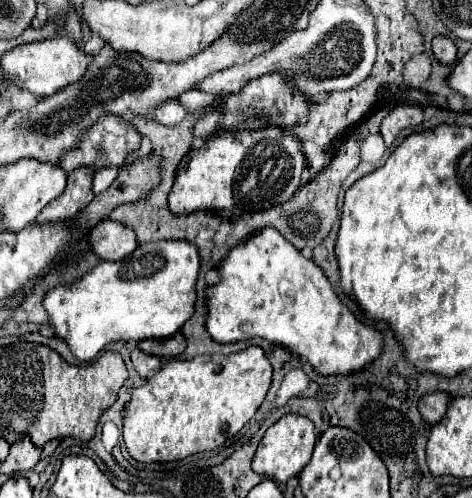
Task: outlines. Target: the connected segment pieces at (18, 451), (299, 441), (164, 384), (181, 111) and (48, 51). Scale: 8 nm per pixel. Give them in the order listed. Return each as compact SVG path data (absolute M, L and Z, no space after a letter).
M23 438L11 446L9 456L1 462L1 474L11 476L17 472L25 472L31 470L37 462L39 462L39 448L29 438Z
M287 414L281 420L277 420L271 428L267 428L265 436L261 438L255 456L253 456L253 470L275 480L275 482L287 482L289 478L297 476L303 466L309 462L313 454L313 446L317 442L317 434L313 428L313 422L305 416L297 414Z
M247 346L235 354L209 354L191 360L169 360L155 372L141 388L135 388L129 404L125 406L123 438L127 452L137 462L173 462L189 454L219 448L227 438L233 438L257 412L269 386L271 364L259 346Z
M167 100L153 110L153 118L161 124L177 124L187 116L187 110L177 100Z
M53 36L41 42L31 42L31 44L23 44L19 48L13 48L11 52L7 52L7 56L3 56L1 60L1 68L5 72L5 82L13 82L19 88L27 88L33 94L39 96L51 96L55 92L59 92L61 88L75 84L81 76L85 76L87 66L91 64L91 56L87 56L83 52L83 48L79 44L73 42L73 38L69 36Z

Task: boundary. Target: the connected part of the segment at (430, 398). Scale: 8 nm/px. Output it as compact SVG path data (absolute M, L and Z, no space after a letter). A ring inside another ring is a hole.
M431 392L431 394L425 394L419 398L417 408L425 422L435 424L445 416L447 404L449 404L449 396L445 392Z

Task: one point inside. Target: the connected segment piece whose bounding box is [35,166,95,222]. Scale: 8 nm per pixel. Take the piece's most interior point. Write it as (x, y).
(78, 193)

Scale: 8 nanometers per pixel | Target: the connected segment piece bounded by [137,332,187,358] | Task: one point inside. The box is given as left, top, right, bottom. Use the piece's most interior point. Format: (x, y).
(173, 346)

